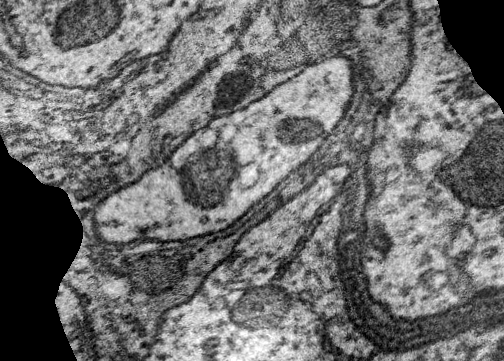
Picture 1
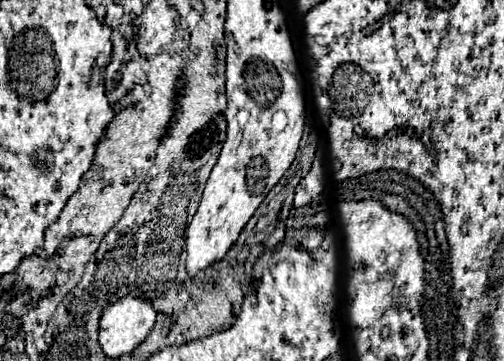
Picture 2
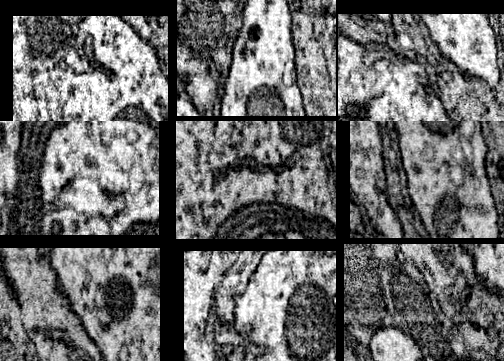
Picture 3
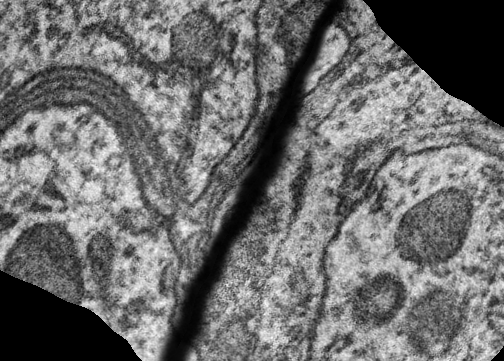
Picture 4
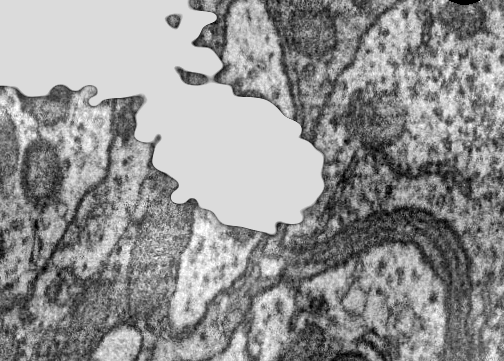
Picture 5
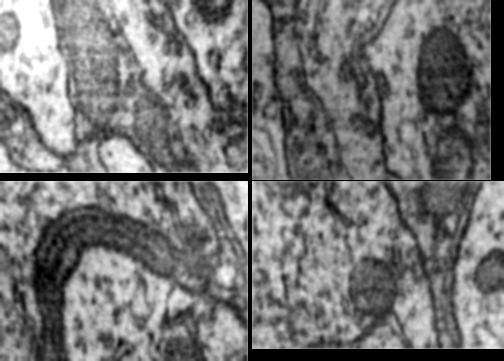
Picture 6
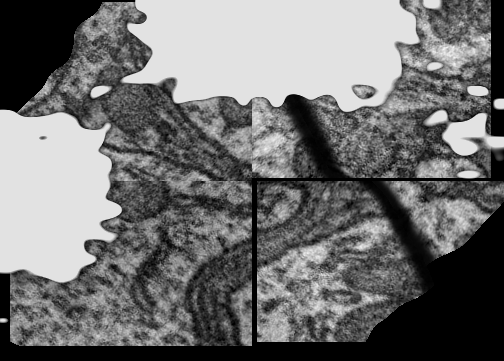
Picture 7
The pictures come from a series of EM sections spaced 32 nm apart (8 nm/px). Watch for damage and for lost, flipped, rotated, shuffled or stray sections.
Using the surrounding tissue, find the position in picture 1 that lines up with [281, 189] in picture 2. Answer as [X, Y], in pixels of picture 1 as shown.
[327, 153]

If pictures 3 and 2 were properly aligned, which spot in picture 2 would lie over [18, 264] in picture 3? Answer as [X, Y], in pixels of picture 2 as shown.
[156, 108]

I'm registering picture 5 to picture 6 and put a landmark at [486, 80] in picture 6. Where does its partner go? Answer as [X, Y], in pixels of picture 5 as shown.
[3, 91]

